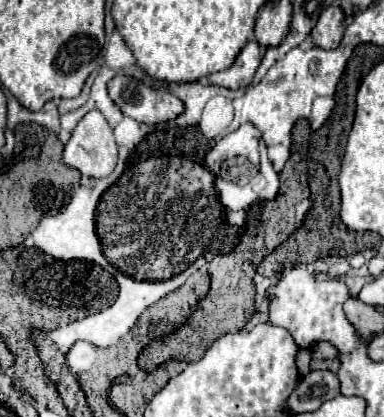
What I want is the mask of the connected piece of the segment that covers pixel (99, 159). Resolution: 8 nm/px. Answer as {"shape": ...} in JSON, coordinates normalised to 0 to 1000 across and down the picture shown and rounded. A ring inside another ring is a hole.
{"shape":[[[232,266],[195,305],[169,348],[169,391],[242,429],[268,429],[299,405],[305,343],[258,266]]]}

